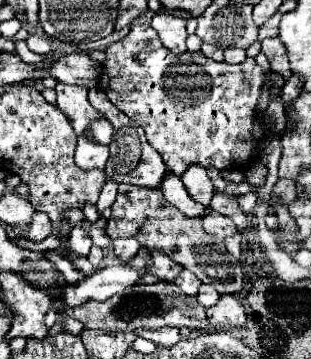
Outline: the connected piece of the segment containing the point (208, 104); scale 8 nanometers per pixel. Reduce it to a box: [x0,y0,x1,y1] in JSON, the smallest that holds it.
[99,25,265,175]

